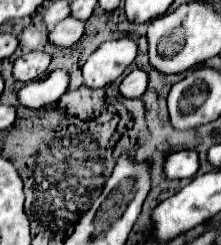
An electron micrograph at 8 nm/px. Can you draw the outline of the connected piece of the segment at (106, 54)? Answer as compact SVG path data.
M136 37L104 41L104 45L100 45L100 49L96 49L96 53L92 53L82 67L84 85L100 89L114 83L124 73L124 69L136 59L136 55L138 55Z

